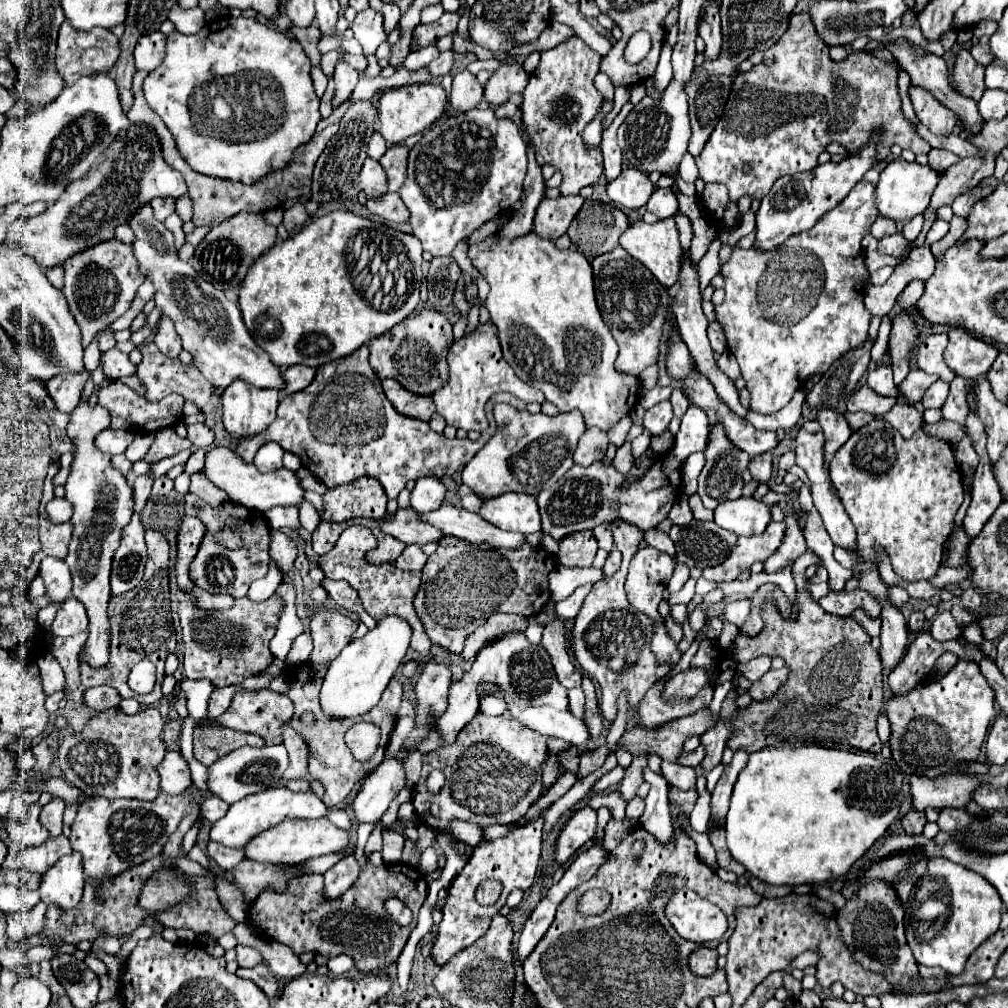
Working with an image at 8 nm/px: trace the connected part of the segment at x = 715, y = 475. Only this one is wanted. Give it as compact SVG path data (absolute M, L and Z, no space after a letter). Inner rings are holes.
M720 422L710 426L708 442L706 442L706 448L704 448L704 456L706 456L706 466L714 466L714 468L702 468L702 474L698 478L698 494L704 500L704 506L714 510L724 500L740 498L742 496L742 488L744 488L742 472L748 470L748 464L750 464L752 456L748 452L738 450L734 446L734 442L726 436L726 430L724 430L724 426Z

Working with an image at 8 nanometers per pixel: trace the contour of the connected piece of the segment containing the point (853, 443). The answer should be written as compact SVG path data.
M876 418L854 432L848 442L836 452L830 464L830 478L840 494L846 514L856 528L858 552L866 560L878 564L876 546L880 546L888 554L894 572L902 580L932 580L936 576L944 544L952 532L952 518L964 500L960 470L948 442L926 436L922 430L918 430L910 440L904 440L886 420Z

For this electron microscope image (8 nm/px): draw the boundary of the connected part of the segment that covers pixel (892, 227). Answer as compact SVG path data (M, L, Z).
M878 216L876 218L876 222L872 224L872 228L870 228L870 234L874 236L874 238L884 238L884 236L890 236L890 234L894 234L894 232L898 232L898 226L896 226L896 222L894 220L888 220L888 218L884 218L884 216Z

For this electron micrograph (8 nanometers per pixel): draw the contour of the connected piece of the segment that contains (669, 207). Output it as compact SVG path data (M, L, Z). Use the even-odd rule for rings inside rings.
M656 188L646 206L648 212L656 214L662 220L662 218L670 218L678 210L678 200L670 188Z

